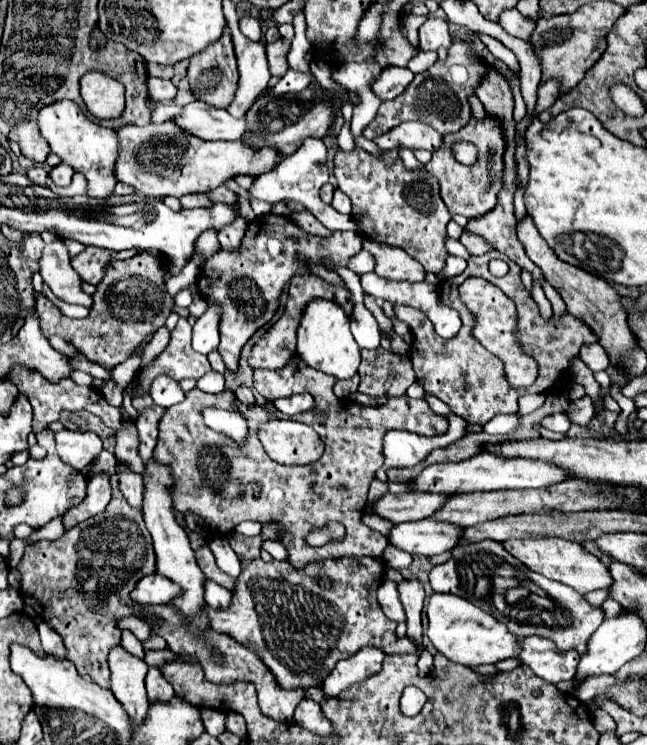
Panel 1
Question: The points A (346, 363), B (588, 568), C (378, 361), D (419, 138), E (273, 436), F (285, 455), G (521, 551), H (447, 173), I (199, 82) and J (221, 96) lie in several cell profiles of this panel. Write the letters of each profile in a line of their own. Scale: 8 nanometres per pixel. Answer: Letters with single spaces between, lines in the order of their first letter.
A
B G
C
D
E F
H
I J

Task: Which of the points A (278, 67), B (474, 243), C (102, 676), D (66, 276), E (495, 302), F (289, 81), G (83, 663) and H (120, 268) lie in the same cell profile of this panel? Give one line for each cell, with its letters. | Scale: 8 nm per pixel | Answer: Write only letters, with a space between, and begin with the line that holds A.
A
B
C G
D
E
F
H

